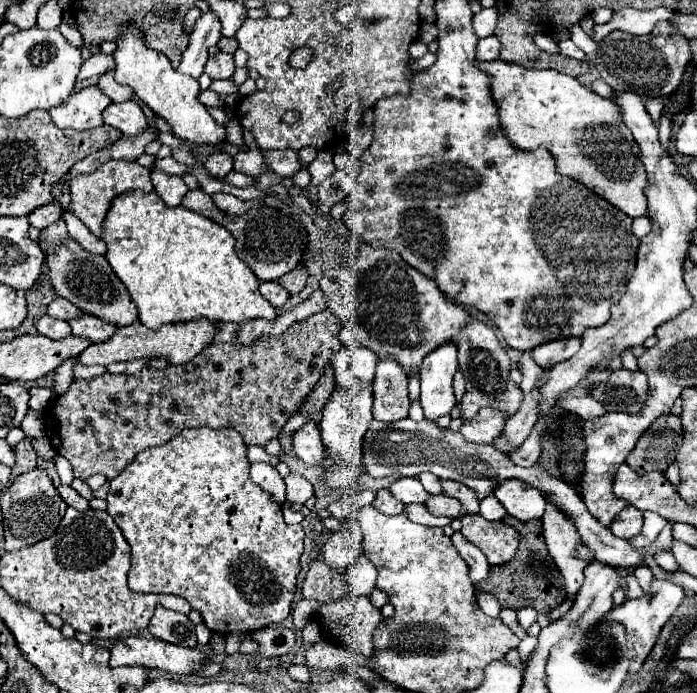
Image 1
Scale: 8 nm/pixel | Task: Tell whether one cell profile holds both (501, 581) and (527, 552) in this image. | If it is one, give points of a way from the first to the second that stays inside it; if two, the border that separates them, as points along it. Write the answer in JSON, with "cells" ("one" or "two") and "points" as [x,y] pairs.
{"cells":"one","points":[[515,564]]}

